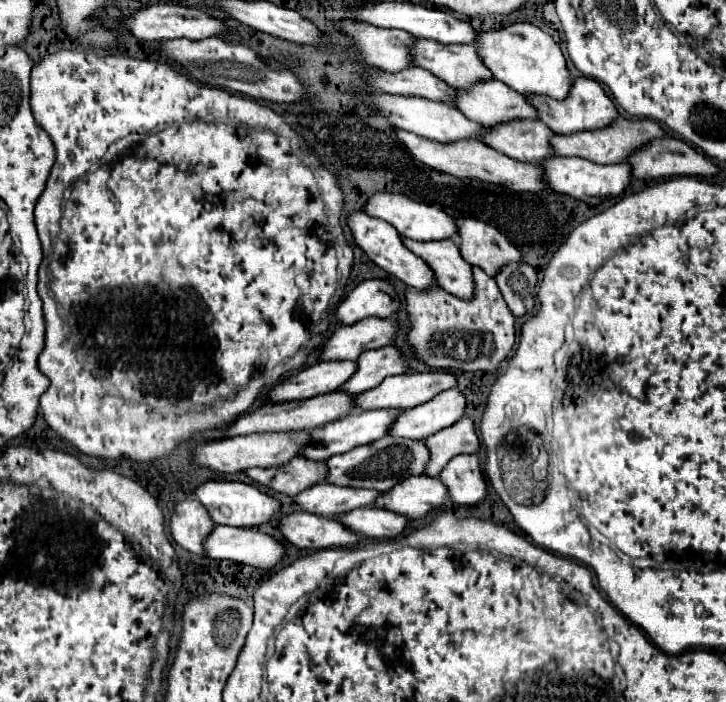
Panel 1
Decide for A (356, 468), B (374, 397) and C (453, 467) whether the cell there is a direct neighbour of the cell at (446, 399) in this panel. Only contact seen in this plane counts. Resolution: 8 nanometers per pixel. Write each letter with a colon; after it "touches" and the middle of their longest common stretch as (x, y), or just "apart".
A: touches (404, 437)
B: touches (427, 399)
C: apart

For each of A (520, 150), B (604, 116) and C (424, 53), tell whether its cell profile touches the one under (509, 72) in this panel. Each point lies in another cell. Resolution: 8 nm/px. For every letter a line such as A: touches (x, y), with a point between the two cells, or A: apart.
A: apart
B: touches (549, 95)
C: touches (481, 61)

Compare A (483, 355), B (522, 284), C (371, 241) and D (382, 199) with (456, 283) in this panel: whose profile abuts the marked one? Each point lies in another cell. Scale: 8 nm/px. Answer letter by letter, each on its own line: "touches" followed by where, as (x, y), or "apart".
A: touches (457, 295)
B: apart
C: touches (420, 258)
D: touches (426, 240)

